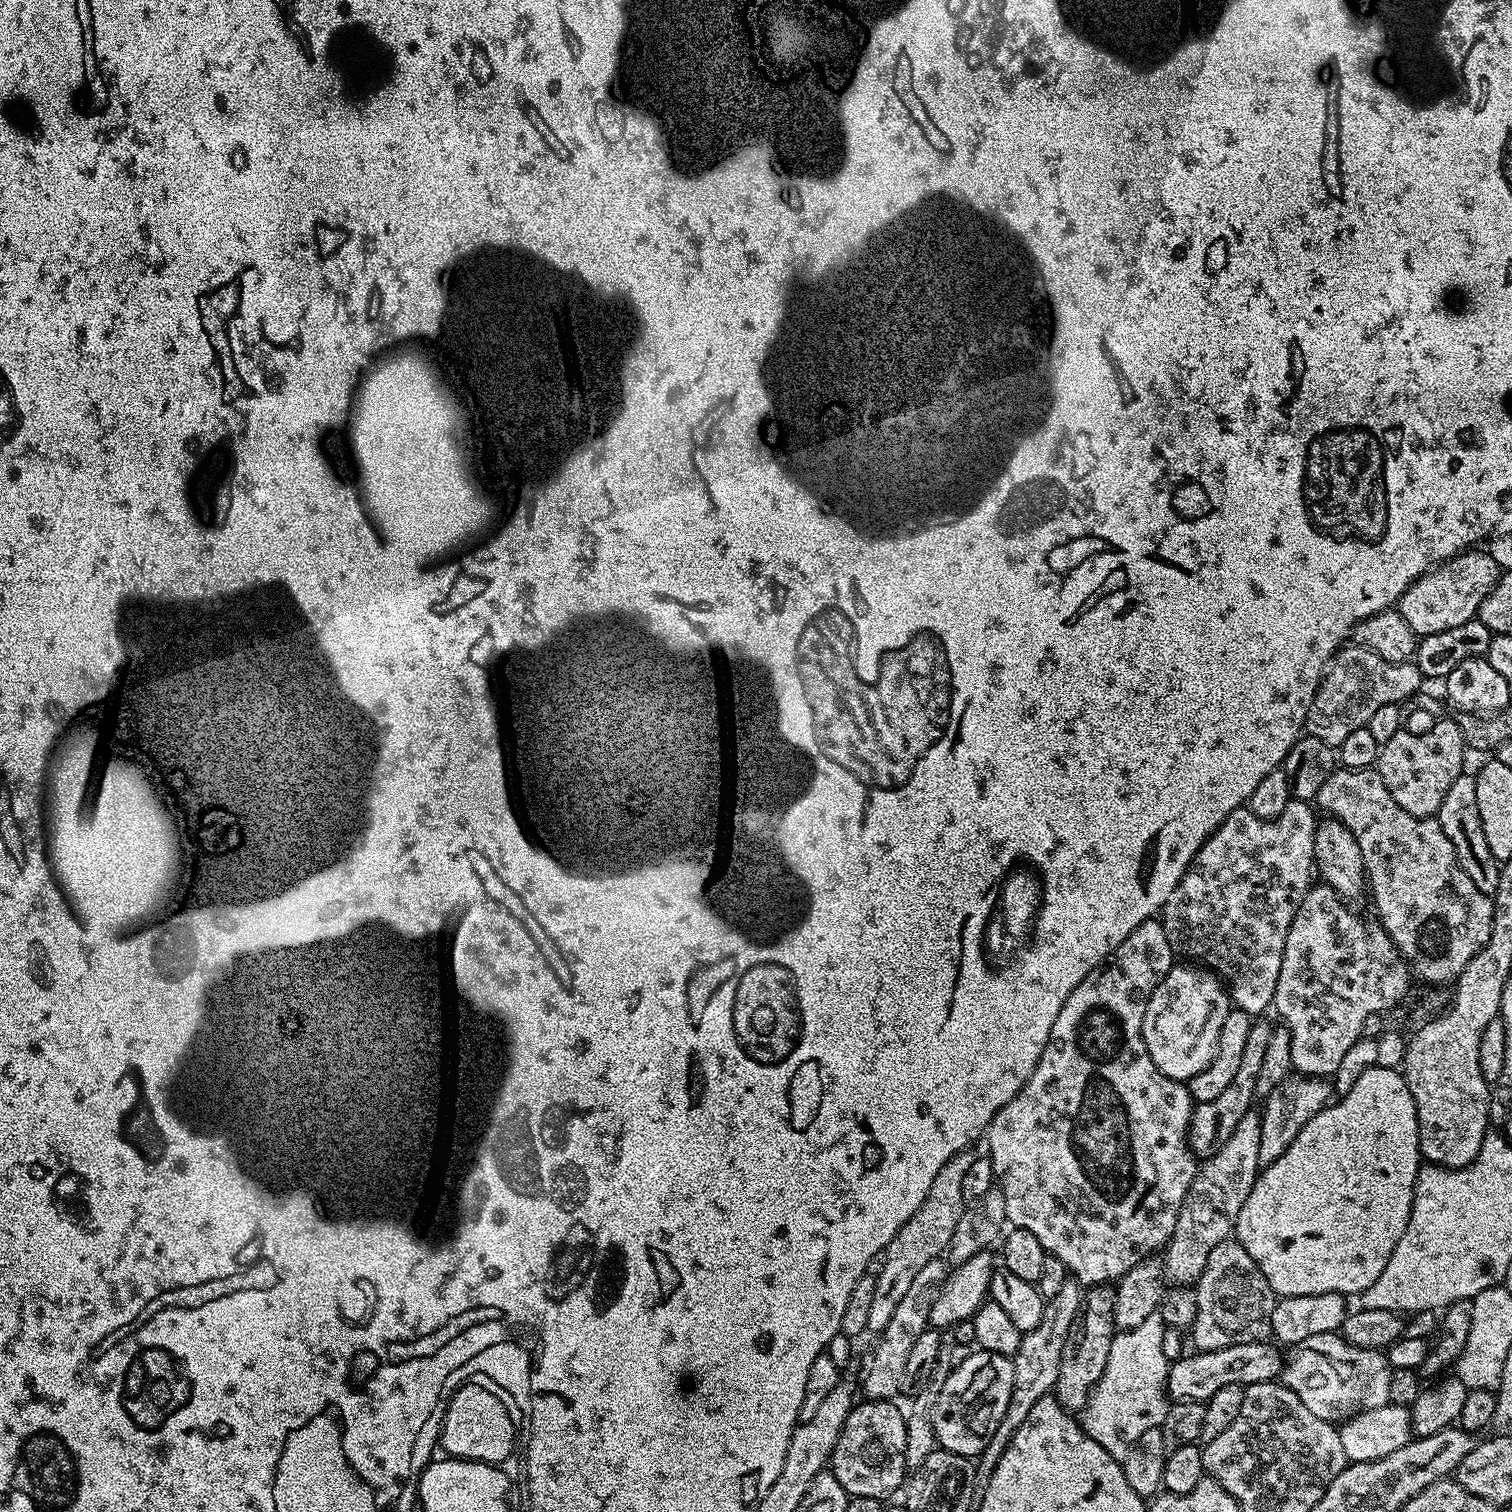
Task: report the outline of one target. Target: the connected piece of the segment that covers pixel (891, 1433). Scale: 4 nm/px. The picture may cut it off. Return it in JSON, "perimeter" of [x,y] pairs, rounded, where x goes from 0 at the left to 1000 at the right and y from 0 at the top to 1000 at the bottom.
{"perimeter":[[[572,925],[563,931],[557,943],[557,948],[554,948],[554,954],[550,960],[549,973],[561,986],[562,990],[569,989],[570,991],[585,992],[589,987],[593,987],[595,984],[596,986],[599,983],[599,974],[601,973],[599,967],[599,950],[600,940],[595,928],[589,926]]]}

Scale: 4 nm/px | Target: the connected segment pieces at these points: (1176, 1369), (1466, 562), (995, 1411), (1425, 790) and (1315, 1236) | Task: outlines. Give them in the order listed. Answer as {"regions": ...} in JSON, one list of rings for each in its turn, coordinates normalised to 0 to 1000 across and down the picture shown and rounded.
{"regions":[[[[830,886],[821,888],[819,890],[808,890],[808,893],[800,894],[789,894],[772,903],[771,920],[776,927],[792,926],[798,927],[808,917],[819,915],[825,917],[829,914],[844,913],[849,907],[850,897],[843,888]]],[[[972,364],[956,370],[954,373],[938,381],[925,397],[925,404],[937,421],[951,419],[954,417],[962,417],[967,411],[977,409],[980,398],[992,384],[993,376],[981,364]]],[[[643,894],[646,894],[632,903],[620,922],[617,933],[617,943],[621,957],[626,960],[646,964],[660,946],[665,935],[665,930],[668,930],[668,922],[671,919],[671,903],[669,899],[663,896]]],[[[952,475],[948,481],[942,484],[931,484],[927,483],[919,488],[919,491],[912,493],[912,500],[909,509],[912,511],[917,522],[919,522],[919,528],[930,536],[930,538],[947,541],[954,533],[954,528],[956,528],[956,522],[969,510],[968,497],[970,493],[968,485],[962,476]]],[[[915,706],[903,707],[901,713],[898,713],[898,716],[896,716],[896,718],[893,718],[893,721],[886,726],[886,728],[879,729],[878,732],[869,737],[858,748],[858,752],[850,763],[841,770],[835,771],[833,777],[831,778],[829,784],[827,787],[827,791],[824,792],[824,795],[821,795],[821,800],[819,803],[816,813],[817,819],[820,821],[824,829],[829,832],[832,840],[835,840],[837,848],[840,848],[841,854],[845,858],[882,856],[883,854],[890,858],[899,858],[899,855],[909,851],[909,848],[911,848],[911,843],[917,840],[917,835],[919,835],[919,829],[922,829],[922,824],[925,824],[925,819],[927,819],[927,815],[930,813],[930,808],[933,808],[935,784],[940,772],[937,729],[928,711],[924,707],[923,709],[921,706]]]]}

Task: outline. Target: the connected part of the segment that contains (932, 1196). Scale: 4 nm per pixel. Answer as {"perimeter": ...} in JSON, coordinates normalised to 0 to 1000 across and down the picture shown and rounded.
{"perimeter":[[[638,761],[634,762],[631,766],[628,766],[628,769],[626,769],[626,771],[623,771],[623,774],[620,774],[620,776],[618,776],[618,782],[615,784],[610,798],[601,806],[599,811],[597,811],[593,814],[591,819],[587,822],[587,825],[585,826],[583,829],[585,837],[583,837],[582,841],[580,841],[579,842],[579,850],[578,851],[578,859],[577,859],[575,863],[575,882],[581,882],[584,881],[586,874],[589,874],[589,871],[591,870],[591,866],[594,864],[594,861],[597,861],[597,858],[599,856],[599,853],[602,853],[602,848],[604,848],[604,845],[607,843],[607,840],[610,840],[610,837],[612,837],[612,835],[620,833],[626,826],[630,818],[631,812],[634,810],[639,798],[636,791],[636,782],[638,780],[639,774],[641,774],[646,765],[645,761]]]}

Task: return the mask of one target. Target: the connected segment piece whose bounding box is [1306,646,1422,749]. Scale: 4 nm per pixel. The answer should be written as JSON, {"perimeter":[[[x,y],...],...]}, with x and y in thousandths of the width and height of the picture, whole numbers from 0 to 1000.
{"perimeter":[[[901,427],[892,428],[887,428],[873,449],[864,477],[867,486],[883,495],[886,495],[896,483],[904,481],[906,472],[909,472],[913,467],[928,466],[929,463],[933,464],[940,455],[940,448],[936,438],[917,438],[917,435],[911,435],[911,433]]]}

